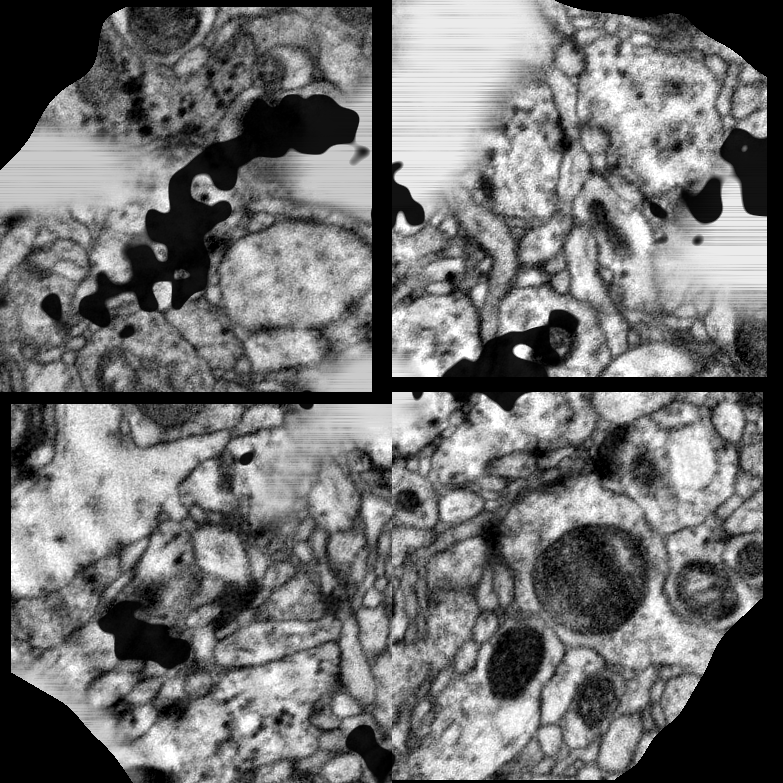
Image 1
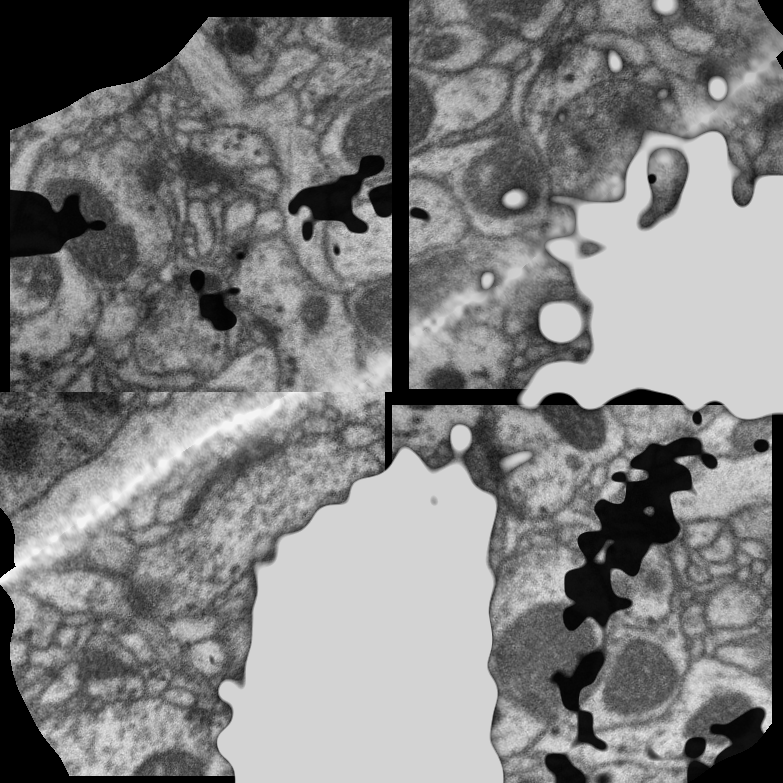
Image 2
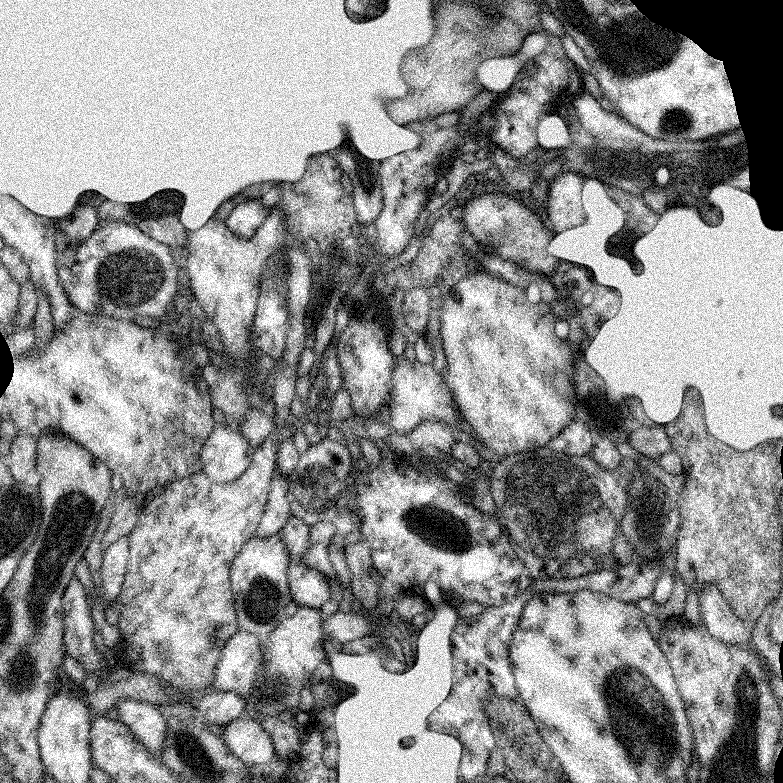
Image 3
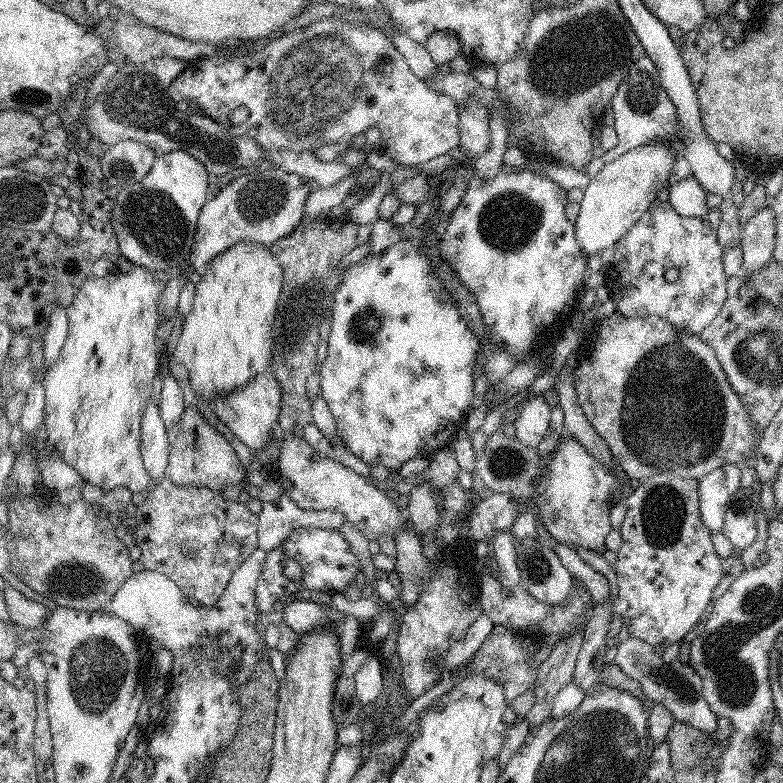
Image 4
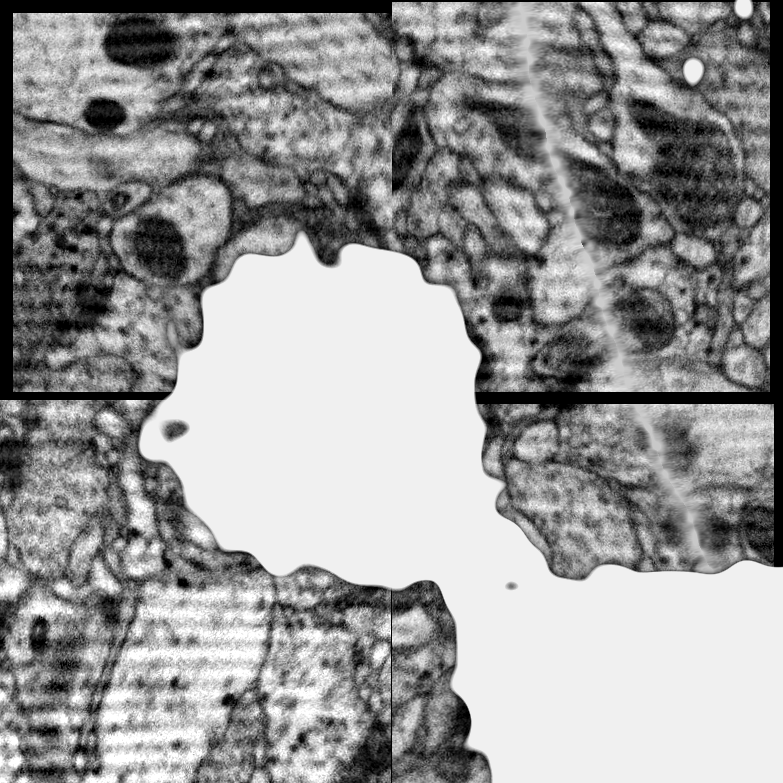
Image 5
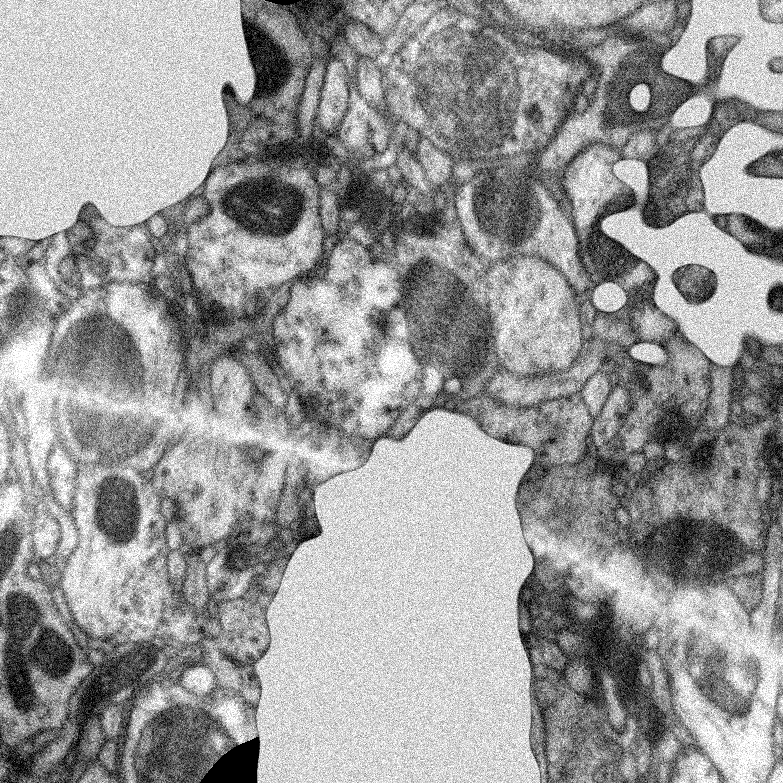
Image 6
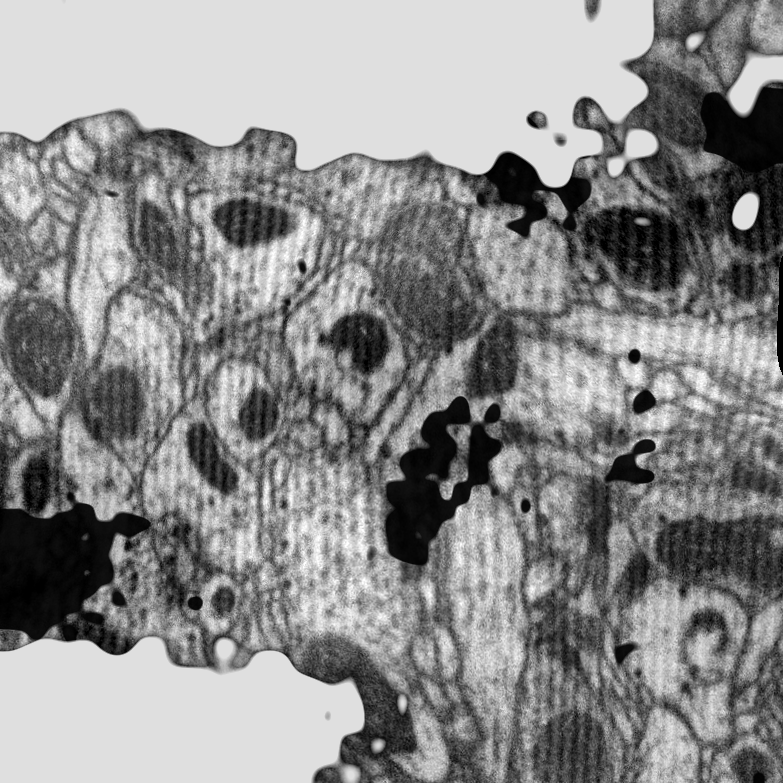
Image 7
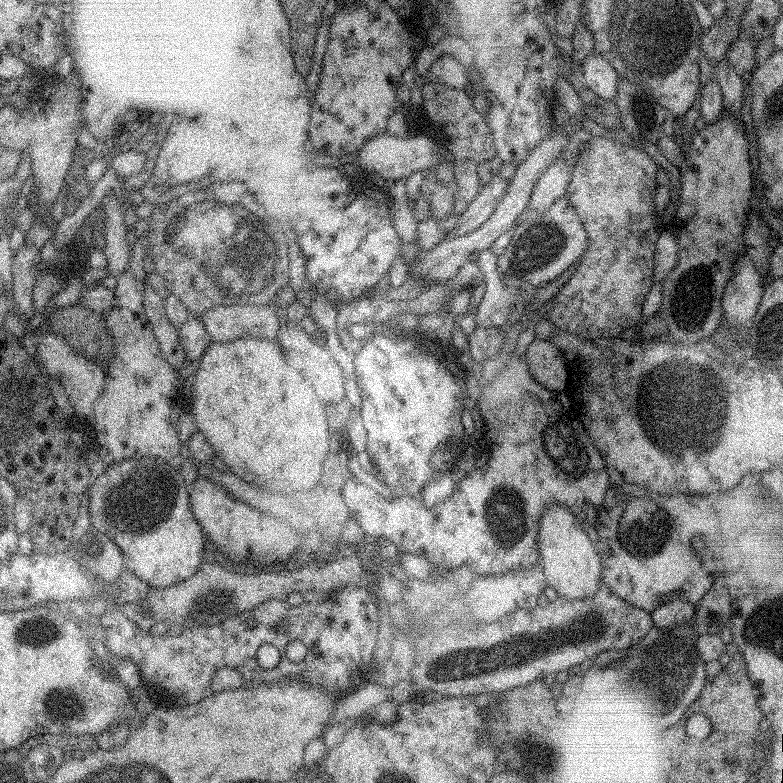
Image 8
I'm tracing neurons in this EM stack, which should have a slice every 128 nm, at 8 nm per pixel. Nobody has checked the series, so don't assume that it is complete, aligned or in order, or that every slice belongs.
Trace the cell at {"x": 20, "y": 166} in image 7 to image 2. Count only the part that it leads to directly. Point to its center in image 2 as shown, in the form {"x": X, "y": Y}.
{"x": 738, "y": 603}

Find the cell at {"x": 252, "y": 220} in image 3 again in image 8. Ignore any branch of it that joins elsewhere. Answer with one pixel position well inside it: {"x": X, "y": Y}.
{"x": 490, "y": 599}

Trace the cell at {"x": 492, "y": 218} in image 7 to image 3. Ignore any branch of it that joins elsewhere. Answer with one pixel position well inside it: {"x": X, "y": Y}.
{"x": 509, "y": 370}

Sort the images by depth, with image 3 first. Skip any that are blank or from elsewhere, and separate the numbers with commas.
3, 5, 8, 1, 4, 6, 2, 7

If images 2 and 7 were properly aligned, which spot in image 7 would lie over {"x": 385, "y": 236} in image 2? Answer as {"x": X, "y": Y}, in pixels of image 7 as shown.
{"x": 521, "y": 261}

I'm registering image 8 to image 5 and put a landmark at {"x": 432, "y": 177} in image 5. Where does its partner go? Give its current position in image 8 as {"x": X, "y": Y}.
{"x": 431, "y": 599}

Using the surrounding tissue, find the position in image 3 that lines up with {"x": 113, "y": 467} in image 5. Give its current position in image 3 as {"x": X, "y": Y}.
{"x": 676, "y": 494}

